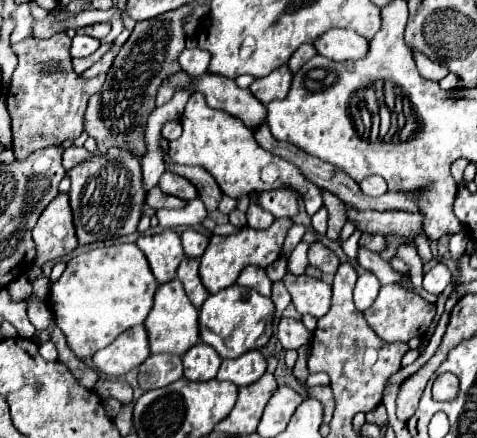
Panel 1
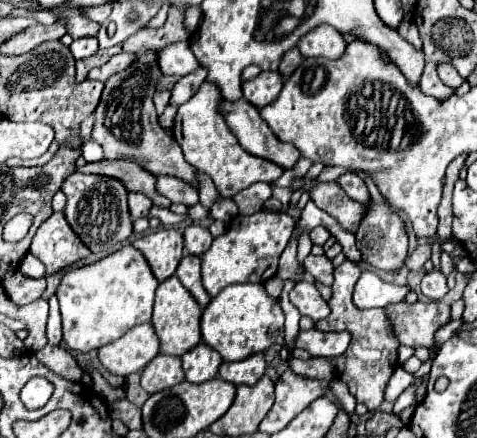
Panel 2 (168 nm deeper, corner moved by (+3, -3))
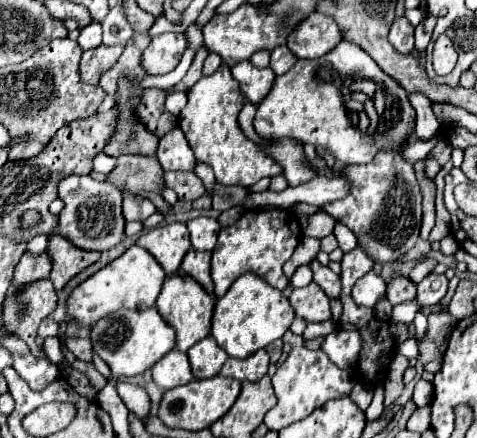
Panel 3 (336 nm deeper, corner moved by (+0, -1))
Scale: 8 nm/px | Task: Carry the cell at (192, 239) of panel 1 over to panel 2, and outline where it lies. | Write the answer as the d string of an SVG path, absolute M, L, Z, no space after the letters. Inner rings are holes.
M197 225L187 227L183 237L185 237L185 249L191 255L203 255L211 247L211 241L213 241L211 233L203 227L197 227Z

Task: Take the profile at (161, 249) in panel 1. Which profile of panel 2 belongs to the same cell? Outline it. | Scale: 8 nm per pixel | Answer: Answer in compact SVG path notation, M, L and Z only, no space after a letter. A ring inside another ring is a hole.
M159 229L133 241L133 247L143 253L157 281L169 279L183 255L183 235L177 229Z

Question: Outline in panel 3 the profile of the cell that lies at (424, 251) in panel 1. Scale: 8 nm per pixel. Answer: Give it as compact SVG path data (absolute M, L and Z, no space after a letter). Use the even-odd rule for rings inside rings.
M434 137L429 141L423 142L417 140L405 146L403 157L406 161L414 164L420 159L424 159L426 155L435 147L437 139Z

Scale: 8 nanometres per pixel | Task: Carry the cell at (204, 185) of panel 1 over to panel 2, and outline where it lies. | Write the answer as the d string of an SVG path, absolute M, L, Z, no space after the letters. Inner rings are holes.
M147 51L137 55L137 61L133 65L109 77L101 101L93 111L95 115L93 139L103 147L105 159L127 159L141 165L155 177L173 175L183 181L189 181L189 185L199 189L197 169L193 169L193 165L185 161L183 151L173 139L173 135L165 133L157 123L153 93L157 91L157 81L161 77L163 73L157 65L157 51Z

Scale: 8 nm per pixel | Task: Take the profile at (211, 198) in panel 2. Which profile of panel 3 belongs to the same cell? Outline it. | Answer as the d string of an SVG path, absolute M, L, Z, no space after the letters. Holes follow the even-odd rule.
M176 125L172 131L168 131L168 135L164 135L158 143L158 151L156 157L162 165L164 171L192 171L194 167L194 153L184 137L184 133L180 131L180 127Z

